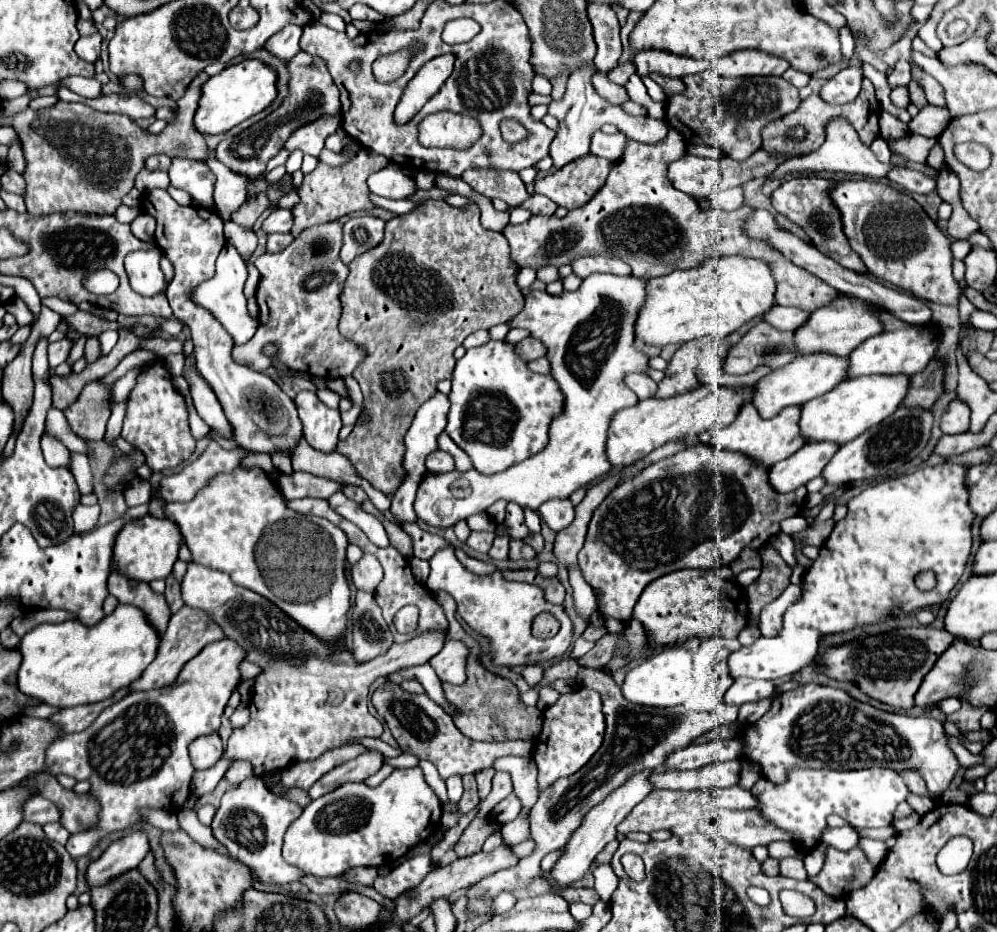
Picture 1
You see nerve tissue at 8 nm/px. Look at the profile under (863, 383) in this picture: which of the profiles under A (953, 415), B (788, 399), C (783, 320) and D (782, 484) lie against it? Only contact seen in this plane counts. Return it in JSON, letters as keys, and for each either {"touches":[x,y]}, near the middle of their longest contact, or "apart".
{"A":"apart","B":{"touches":[825,392]},"C":"apart","D":{"touches":[824,439]}}

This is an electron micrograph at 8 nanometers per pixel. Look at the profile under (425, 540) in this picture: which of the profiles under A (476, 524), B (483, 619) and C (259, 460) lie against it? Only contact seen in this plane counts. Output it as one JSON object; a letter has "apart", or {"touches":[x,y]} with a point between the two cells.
{"A":"apart","B":{"touches":[437,551]},"C":"apart"}

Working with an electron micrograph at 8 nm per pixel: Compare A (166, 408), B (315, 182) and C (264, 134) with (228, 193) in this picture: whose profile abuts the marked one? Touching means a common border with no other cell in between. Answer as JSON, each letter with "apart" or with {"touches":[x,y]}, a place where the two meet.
{"A":"apart","B":"apart","C":{"touches":[228,167]}}

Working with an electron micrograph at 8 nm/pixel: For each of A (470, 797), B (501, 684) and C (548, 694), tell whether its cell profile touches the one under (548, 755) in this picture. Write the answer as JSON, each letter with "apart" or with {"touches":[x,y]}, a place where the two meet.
{"A":"apart","B":{"touches":[541,728]},"C":{"touches":[553,704]}}

